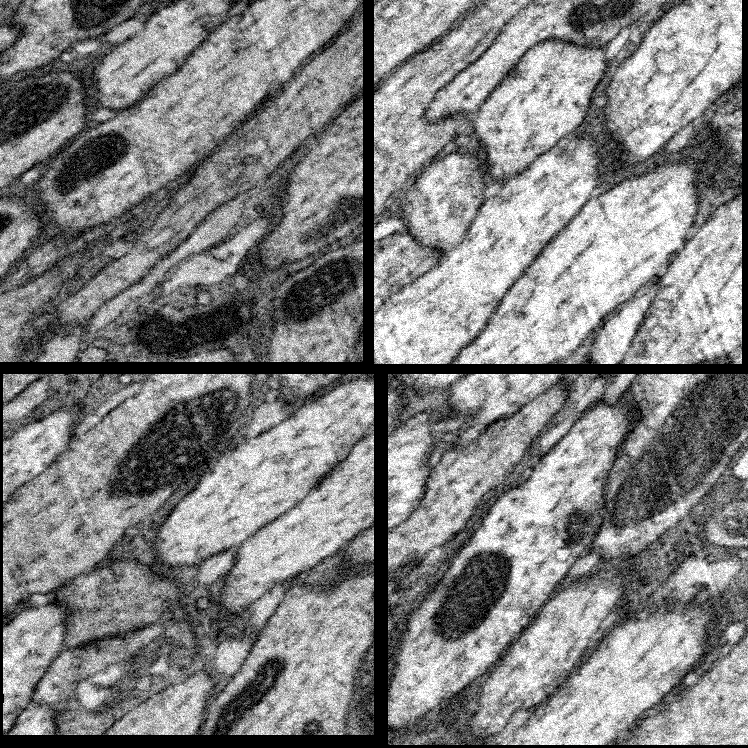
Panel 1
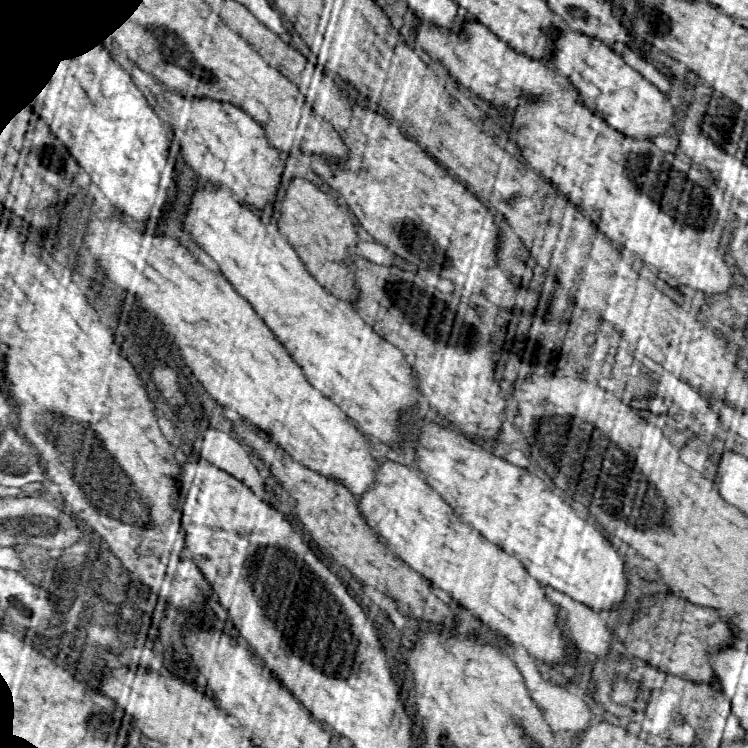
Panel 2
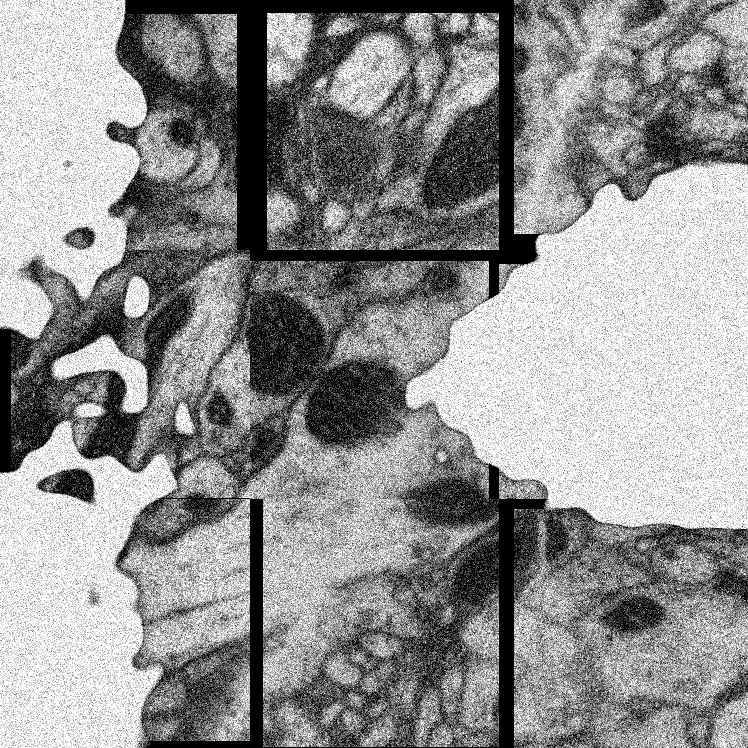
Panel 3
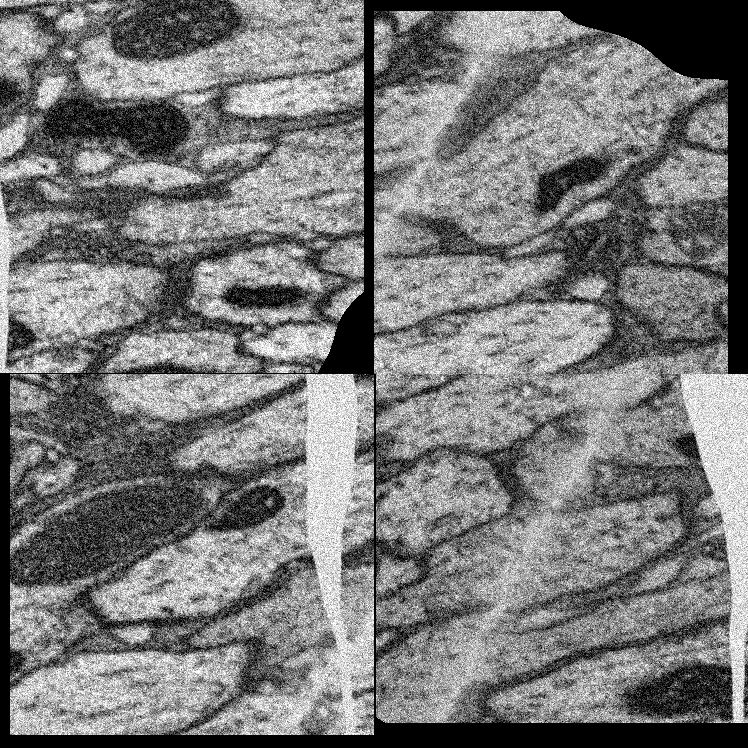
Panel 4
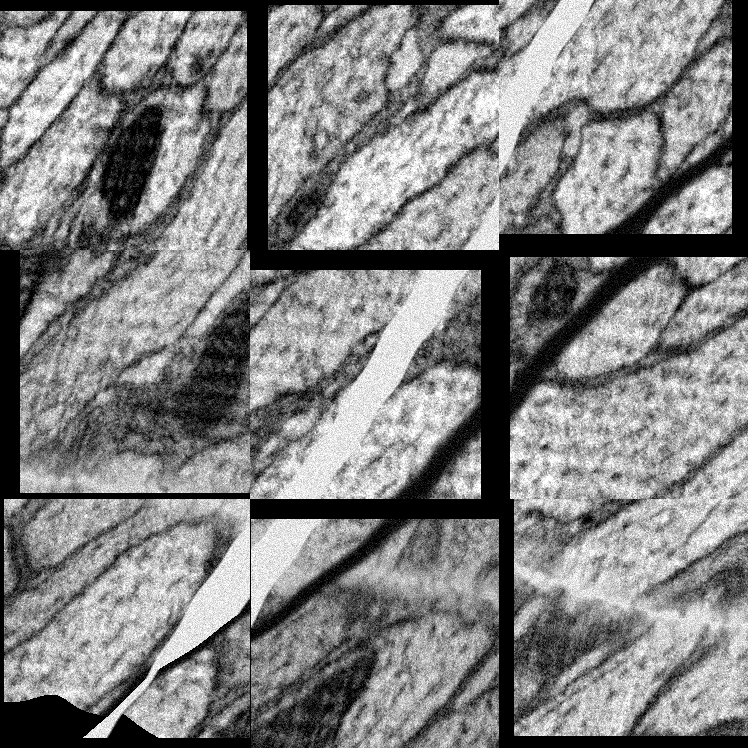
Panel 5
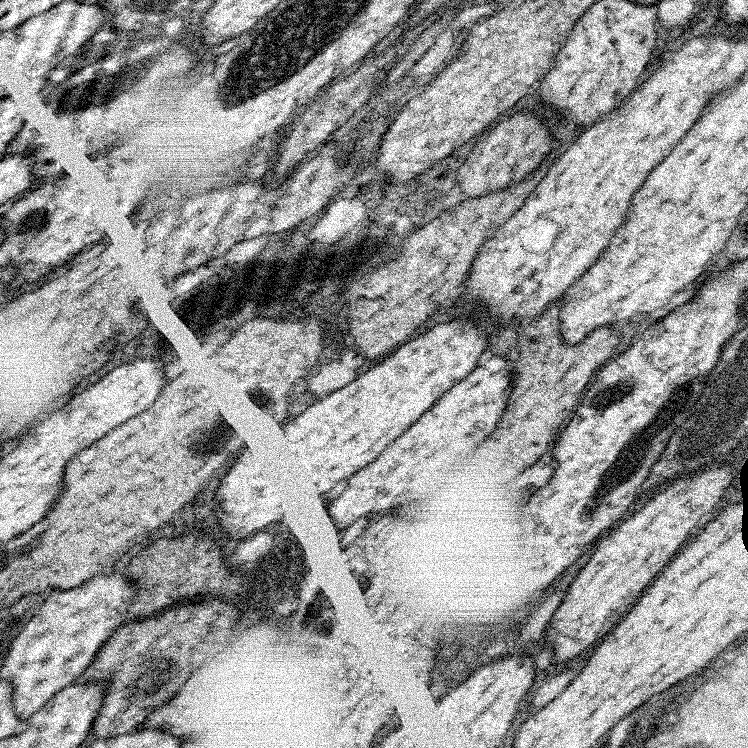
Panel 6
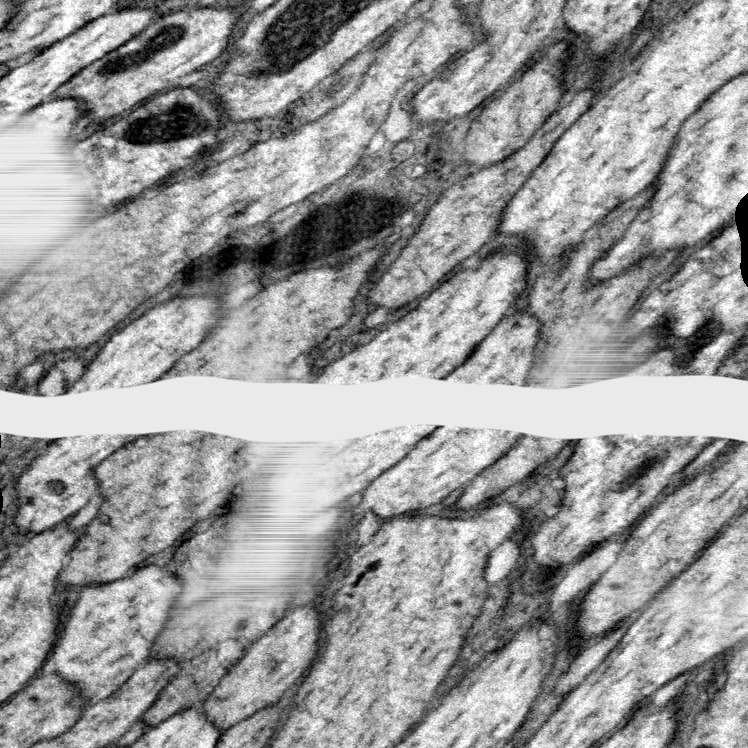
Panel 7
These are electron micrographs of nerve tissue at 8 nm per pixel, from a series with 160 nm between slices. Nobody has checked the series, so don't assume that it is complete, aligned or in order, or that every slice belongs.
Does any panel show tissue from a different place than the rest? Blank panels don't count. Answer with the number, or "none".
3

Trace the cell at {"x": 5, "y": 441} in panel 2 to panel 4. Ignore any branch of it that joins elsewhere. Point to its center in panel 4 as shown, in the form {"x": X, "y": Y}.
{"x": 48, "y": 480}

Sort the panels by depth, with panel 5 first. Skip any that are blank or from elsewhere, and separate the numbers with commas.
5, 7, 6, 4, 1, 2

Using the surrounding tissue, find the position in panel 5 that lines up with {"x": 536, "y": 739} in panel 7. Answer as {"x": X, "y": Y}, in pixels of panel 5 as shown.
{"x": 724, "y": 563}

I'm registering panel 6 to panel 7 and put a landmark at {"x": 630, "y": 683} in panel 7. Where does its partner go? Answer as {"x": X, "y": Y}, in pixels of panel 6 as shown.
{"x": 634, "y": 674}

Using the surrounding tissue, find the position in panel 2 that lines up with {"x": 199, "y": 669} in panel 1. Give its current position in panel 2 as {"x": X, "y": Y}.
{"x": 550, "y": 682}

